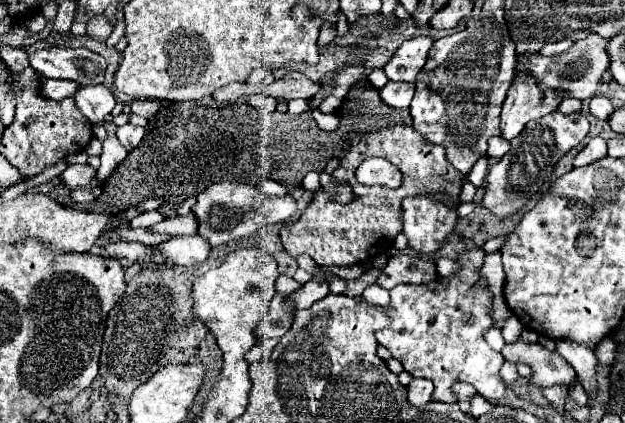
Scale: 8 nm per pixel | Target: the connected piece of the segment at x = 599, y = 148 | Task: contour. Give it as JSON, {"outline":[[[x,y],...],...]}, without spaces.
{"outline":[[[591,138],[589,144],[575,156],[575,166],[587,166],[599,158],[607,156],[607,140],[605,138]]]}

